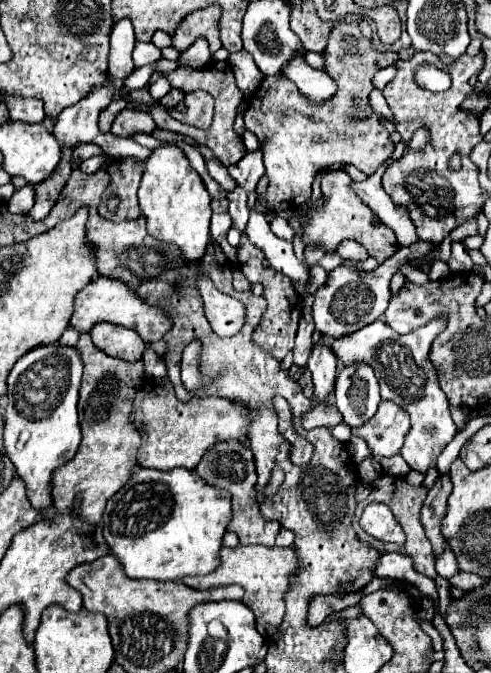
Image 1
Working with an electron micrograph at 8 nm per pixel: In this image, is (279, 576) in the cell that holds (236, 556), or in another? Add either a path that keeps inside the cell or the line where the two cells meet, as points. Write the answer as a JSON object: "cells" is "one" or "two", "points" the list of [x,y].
{"cells":"one","points":[[269,579],[279,579]]}

